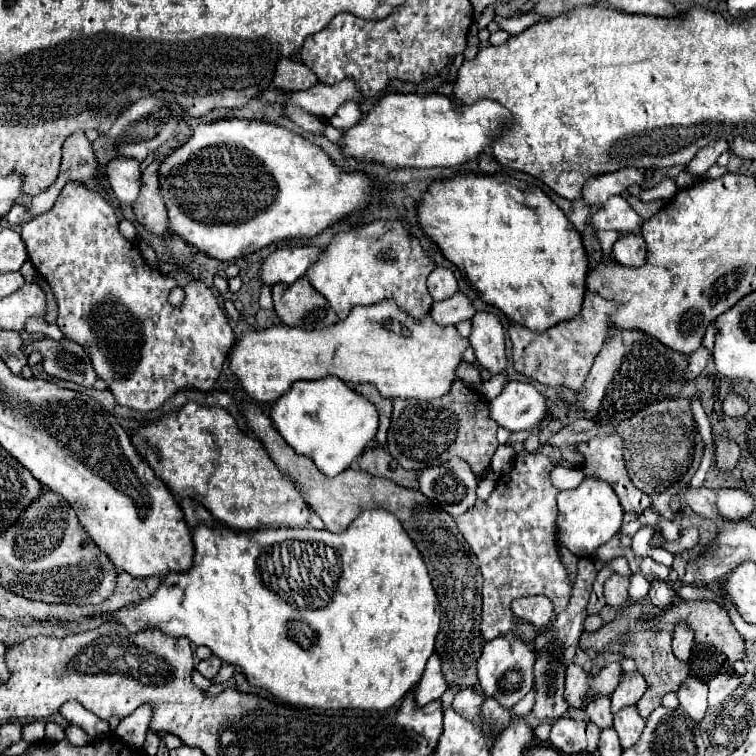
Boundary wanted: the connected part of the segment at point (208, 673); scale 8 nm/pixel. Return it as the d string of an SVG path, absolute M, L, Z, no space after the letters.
M211 656L211 658L205 658L205 660L199 660L199 664L197 664L197 670L199 670L205 678L209 678L209 680L219 672L219 668L221 668L221 660L219 660L217 656Z

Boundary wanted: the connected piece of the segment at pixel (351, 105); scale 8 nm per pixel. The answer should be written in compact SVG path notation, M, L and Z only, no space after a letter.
M345 102L345 104L339 108L339 112L337 112L335 116L327 118L325 122L331 124L331 126L335 126L335 128L343 128L343 130L347 130L347 128L355 126L355 122L359 122L359 118L361 118L361 110L359 110L359 106L357 106L355 102Z

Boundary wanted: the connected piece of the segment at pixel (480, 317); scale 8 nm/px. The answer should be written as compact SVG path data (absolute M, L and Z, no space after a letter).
M477 312L471 322L473 328L469 334L469 344L475 350L477 362L491 374L505 372L505 330L499 318L491 312Z

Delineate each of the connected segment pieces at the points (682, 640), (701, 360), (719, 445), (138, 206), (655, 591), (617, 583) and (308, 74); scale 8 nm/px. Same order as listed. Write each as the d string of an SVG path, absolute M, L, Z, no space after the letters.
M679 622L673 628L673 654L679 660L687 662L691 656L691 646L693 646L693 630L687 624Z
M715 322L707 328L705 332L705 338L703 338L703 344L699 346L699 350L695 350L691 356L689 356L689 368L685 371L685 377L687 380L693 380L700 375L706 367L707 360L713 352L713 344L715 344Z
M715 438L715 462L721 471L732 471L741 456L741 449L731 440Z
M159 160L149 164L141 174L141 192L133 204L133 212L137 222L155 238L169 232L167 210L161 202L161 194L157 190L157 166Z
M655 578L655 580L651 582L649 598L651 598L651 602L654 606L662 609L671 606L673 601L677 600L677 594L675 594L675 590L673 590L671 584L667 584L667 582Z
M611 574L607 580L605 580L605 600L609 606L613 608L619 608L619 606L625 606L629 602L629 576L621 576L621 574Z
M281 58L277 60L277 68L273 74L273 84L281 90L309 90L319 80L313 70L309 70L305 64L293 60L293 58Z

